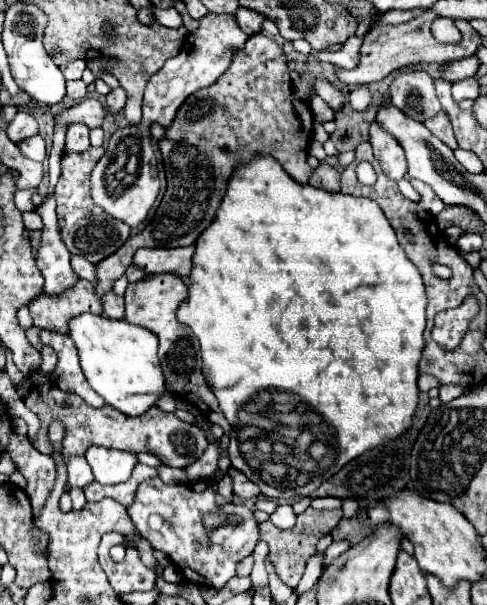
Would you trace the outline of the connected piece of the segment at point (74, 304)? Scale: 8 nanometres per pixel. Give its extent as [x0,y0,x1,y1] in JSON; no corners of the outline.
[30,279,102,335]

